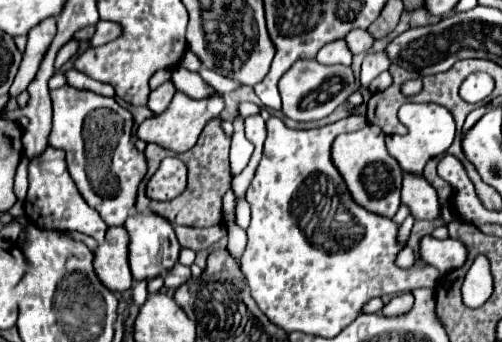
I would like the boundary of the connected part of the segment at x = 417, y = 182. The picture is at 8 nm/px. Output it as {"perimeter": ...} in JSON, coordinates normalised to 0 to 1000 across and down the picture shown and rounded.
{"perimeter":[[[805,506],[801,594],[817,599],[817,623],[829,640],[865,646],[876,635],[876,594],[869,553],[845,518],[817,518],[813,506]]]}

